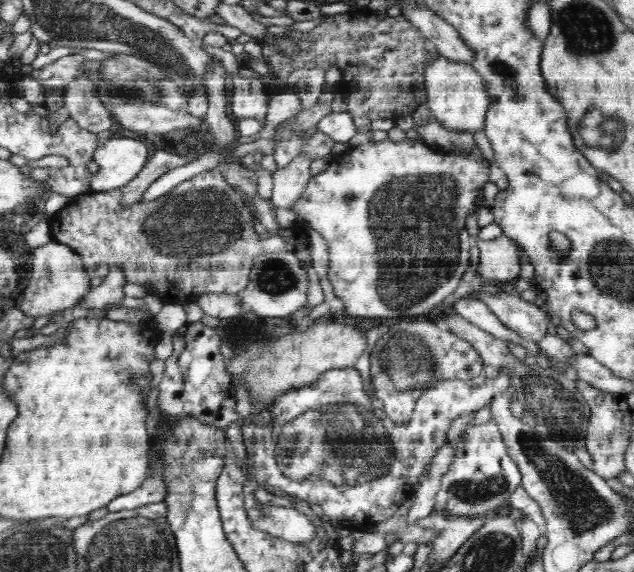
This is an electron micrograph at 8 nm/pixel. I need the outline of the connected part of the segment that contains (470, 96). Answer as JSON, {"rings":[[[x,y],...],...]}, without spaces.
{"rings":[[[440,56],[428,61],[424,68],[425,93],[431,117],[436,118],[447,130],[464,132],[484,129],[489,96],[485,93],[484,78],[466,62],[448,60]]]}

